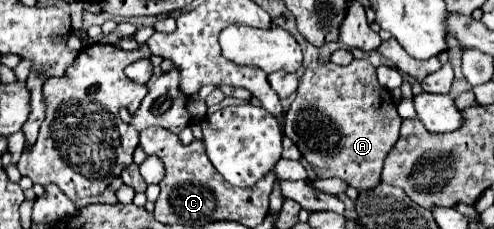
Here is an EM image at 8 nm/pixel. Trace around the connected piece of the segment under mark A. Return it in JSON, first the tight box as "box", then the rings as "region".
{"box":[284,59,402,191],"region":[[[354,59],[346,67],[328,63],[318,69],[306,69],[300,77],[296,99],[292,101],[284,123],[284,135],[288,135],[298,145],[302,157],[310,163],[310,167],[320,179],[338,177],[350,187],[366,191],[374,189],[380,183],[382,163],[390,153],[392,143],[396,143],[396,139],[400,137],[402,117],[396,111],[392,93],[378,83],[376,69],[364,59]]]}

